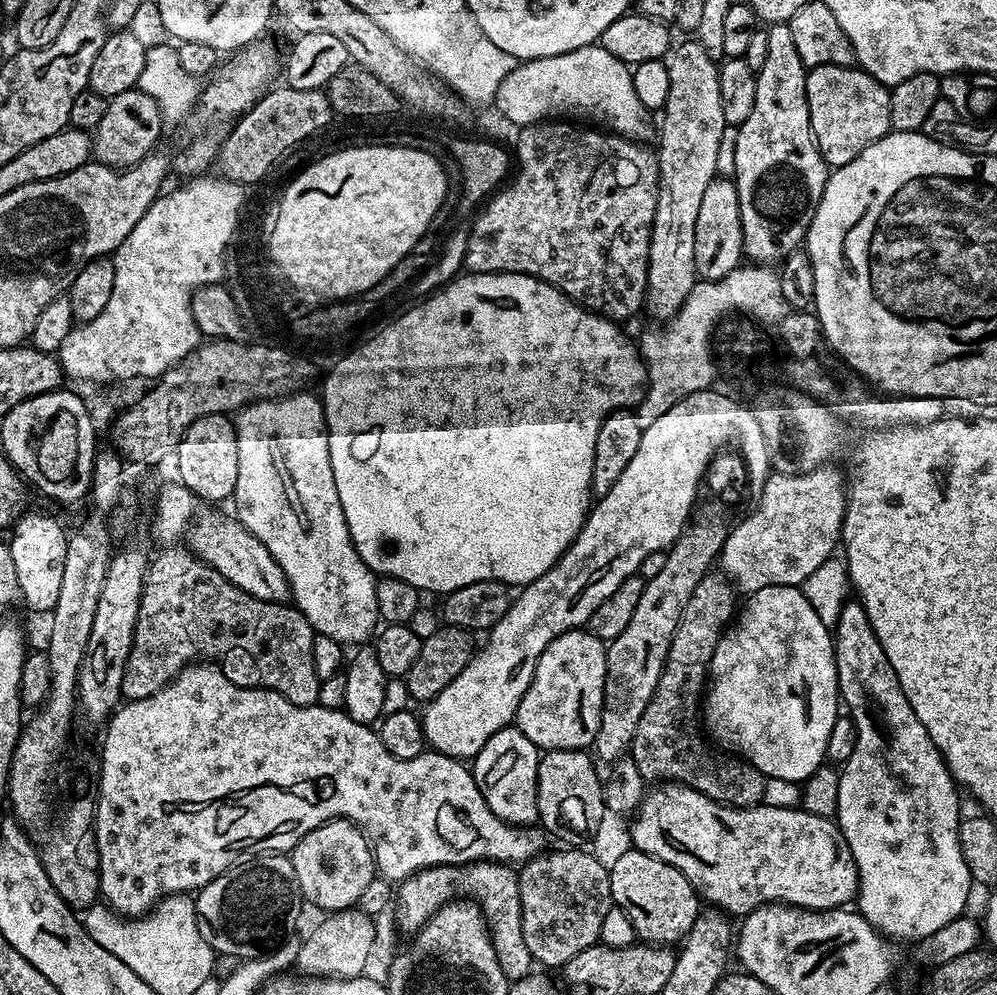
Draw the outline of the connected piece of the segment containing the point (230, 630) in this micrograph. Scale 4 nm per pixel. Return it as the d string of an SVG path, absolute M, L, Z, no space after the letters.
M168 546L163 551L164 553L157 560L155 557L149 563L148 573L144 575L144 589L138 606L138 622L134 626L134 642L130 650L130 658L126 662L126 670L122 674L120 695L125 701L150 698L150 694L162 690L190 663L222 662L226 678L230 678L230 682L234 682L238 686L243 688L268 688L271 692L281 692L286 699L298 706L316 703L318 690L320 689L320 679L314 670L314 633L310 622L295 606L289 606L287 603L262 602L258 598L246 594L246 590L242 590L238 586L234 586L226 578L222 578L222 574L218 574L218 570L211 568L205 560L199 560L195 554L188 551L187 547Z

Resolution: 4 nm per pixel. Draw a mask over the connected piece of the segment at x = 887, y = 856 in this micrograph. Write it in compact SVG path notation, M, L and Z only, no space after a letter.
M859 602L845 603L842 614L838 618L834 629L834 651L836 654L836 687L839 699L846 707L847 715L851 716L856 727L856 745L850 754L850 758L842 765L840 781L838 782L838 802L836 803L835 821L840 826L840 832L846 838L850 846L850 854L856 863L860 887L856 890L855 903L858 911L884 936L893 941L915 940L921 942L928 936L934 934L936 930L942 929L952 919L965 915L968 904L968 895L974 889L974 881L970 870L966 866L966 858L962 854L960 845L960 822L962 811L960 812L960 796L958 785L952 778L952 773L944 765L944 759L940 756L940 751L934 746L930 734L926 734L926 726L918 722L918 714L906 702L906 694L902 694L902 686L898 682L898 674L894 674L894 666L890 666L890 658L886 658L886 650L882 650L882 642L874 634L870 626L870 618L866 614L864 605Z

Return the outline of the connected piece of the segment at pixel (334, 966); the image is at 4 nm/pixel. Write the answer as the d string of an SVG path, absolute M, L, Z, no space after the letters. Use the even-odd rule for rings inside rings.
M358 908L329 913L322 919L300 943L295 962L297 971L306 976L346 978L363 975L376 944L375 919Z

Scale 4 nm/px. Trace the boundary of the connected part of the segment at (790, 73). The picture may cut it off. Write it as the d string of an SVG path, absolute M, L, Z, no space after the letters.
M787 23L773 24L767 29L767 33L766 63L756 74L754 110L750 110L750 118L746 118L746 122L737 127L737 144L734 146L734 183L738 190L744 256L761 266L772 266L783 261L784 257L797 251L805 243L808 224L816 212L830 175L830 166L821 158L816 139L812 137L806 102L808 72L802 58L798 58L794 34L790 34Z

